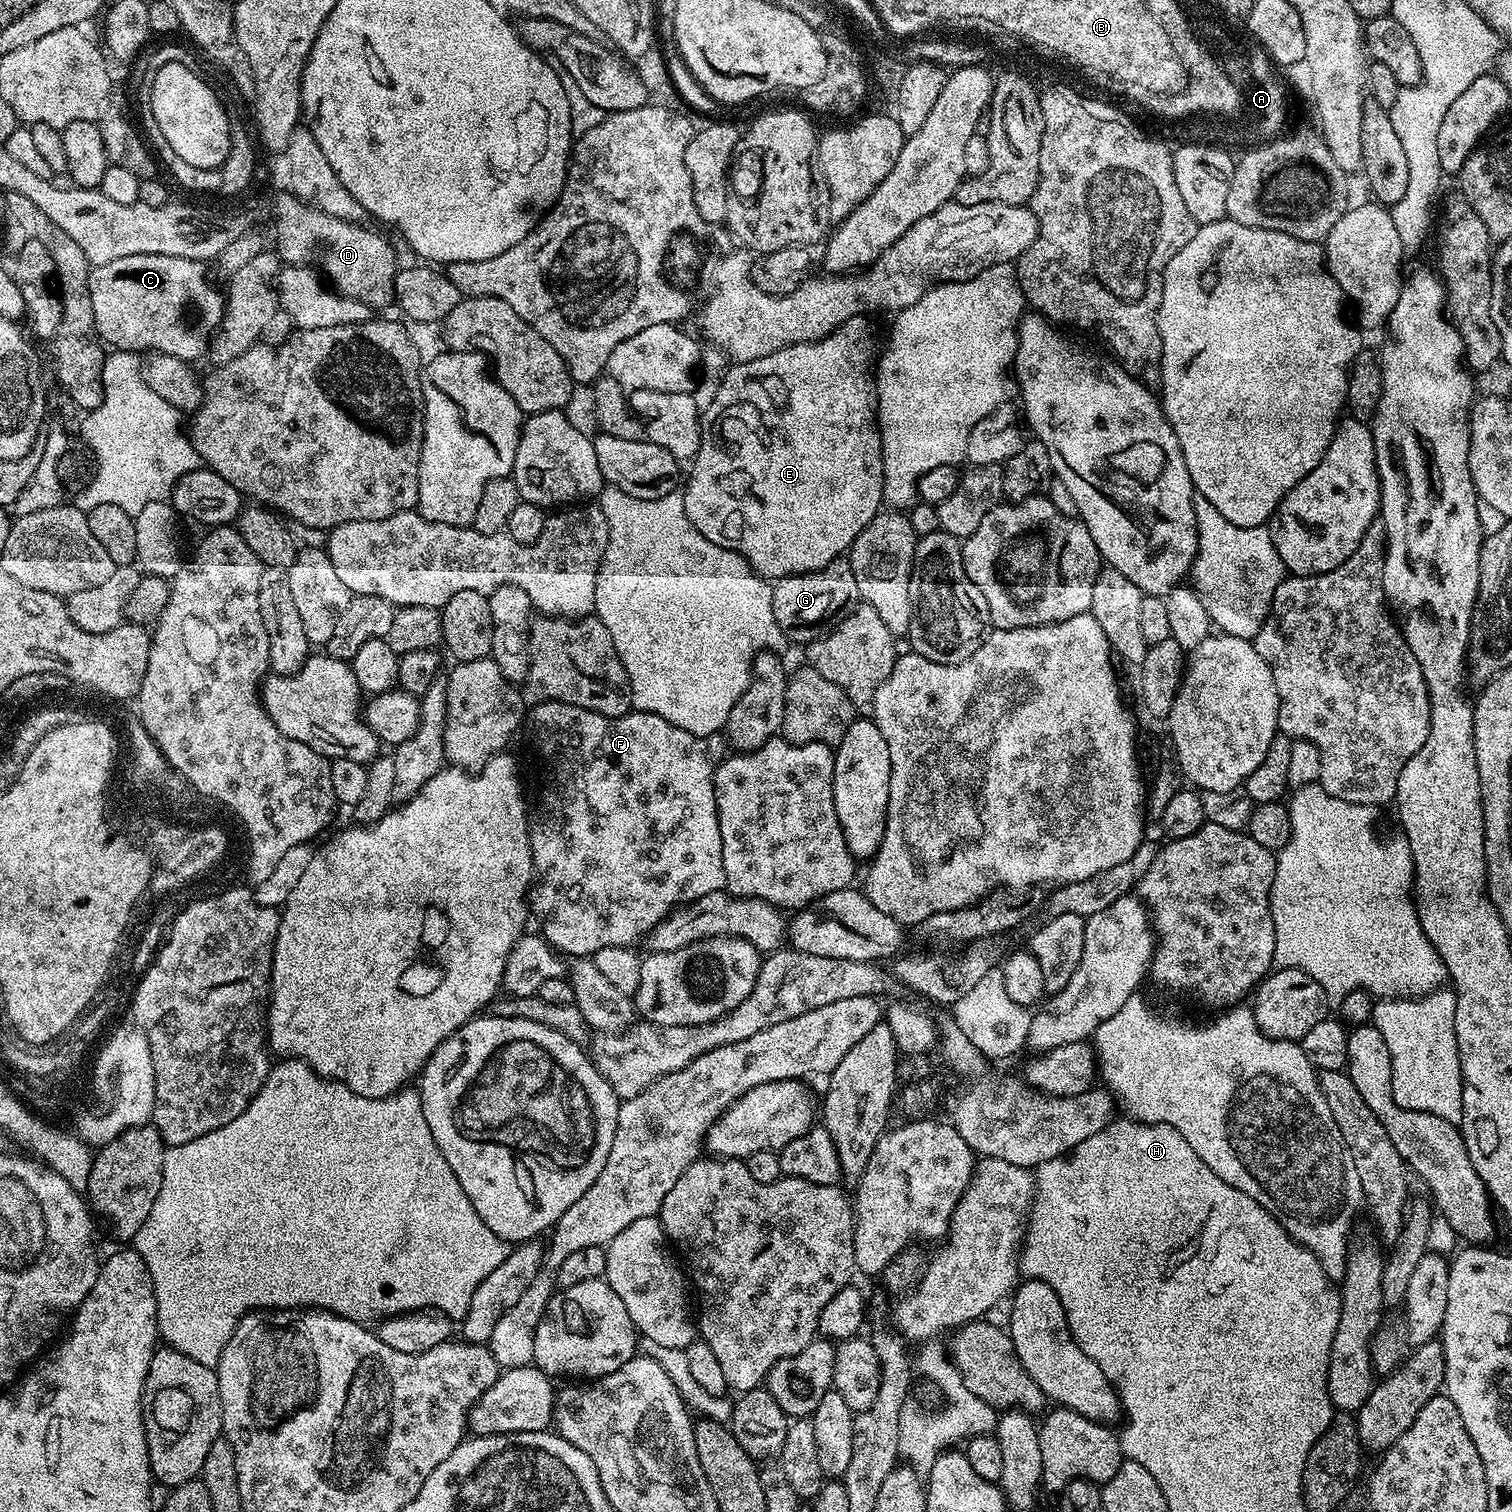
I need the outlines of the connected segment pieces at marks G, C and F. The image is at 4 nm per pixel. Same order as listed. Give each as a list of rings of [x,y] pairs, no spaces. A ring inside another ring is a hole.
[[[841,558],[830,561],[817,572],[805,572],[802,576],[787,576],[772,584],[772,605],[778,626],[784,629],[787,639],[811,642],[831,632],[861,603],[858,582],[854,582],[852,561]]]
[[[134,254],[130,258],[118,258],[118,262],[95,265],[88,279],[88,289],[90,303],[94,305],[96,335],[112,350],[137,354],[149,352],[196,362],[199,356],[207,353],[224,317],[225,297],[221,289],[219,292],[208,281],[208,272],[204,268],[207,267],[203,260],[174,258],[166,254]]]
[[[540,700],[531,705],[526,716],[526,724],[532,727],[532,740],[536,743],[536,752],[548,769],[544,772],[544,789],[540,792],[540,801],[534,804],[530,816],[528,837],[532,847],[532,871],[534,883],[530,889],[530,912],[540,923],[539,931],[545,940],[565,957],[586,956],[591,958],[598,950],[606,946],[632,946],[643,941],[648,932],[658,922],[668,917],[674,908],[679,908],[706,894],[721,891],[726,885],[726,870],[722,866],[722,834],[718,826],[718,810],[714,798],[714,774],[716,765],[725,759],[726,744],[719,735],[695,736],[670,722],[658,718],[658,714],[637,712],[627,716],[603,716],[580,708],[576,704],[567,704],[557,700]]]

